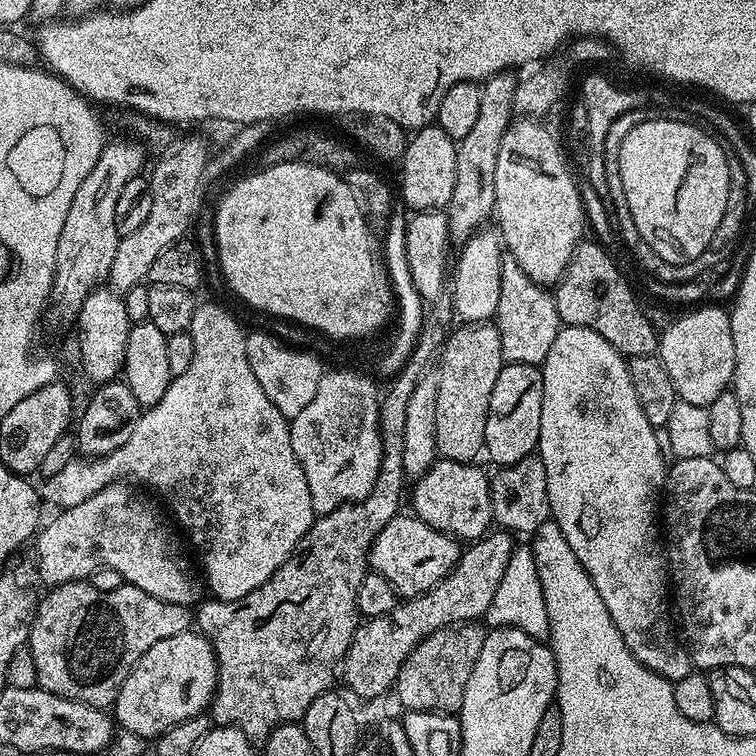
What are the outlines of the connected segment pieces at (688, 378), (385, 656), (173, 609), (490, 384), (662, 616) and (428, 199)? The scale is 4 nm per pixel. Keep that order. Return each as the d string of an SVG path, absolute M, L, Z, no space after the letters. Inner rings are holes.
M700 306L689 316L676 320L668 329L663 329L658 340L658 355L666 366L666 374L676 387L679 399L694 406L707 408L718 394L729 391L732 375L736 369L732 318L720 306Z
M492 530L483 538L469 543L461 551L460 560L446 579L437 582L428 592L421 592L397 603L390 615L373 616L357 627L348 653L342 661L342 676L356 696L375 701L395 685L402 662L427 636L440 628L465 622L476 622L485 615L506 571L514 549L513 533Z
M87 579L71 580L65 584L55 585L49 592L52 593L45 600L41 599L37 603L36 611L32 618L32 629L28 635L28 643L26 645L34 654L34 667L38 669L37 685L45 688L46 691L55 696L89 704L95 708L107 709L109 706L115 705L118 694L122 690L122 682L126 682L130 670L142 658L142 654L146 654L146 650L150 650L150 646L155 646L157 642L162 642L162 638L174 638L174 634L182 634L189 631L190 625L194 620L193 613L185 605L167 604L158 598L154 598L154 594L146 594L146 590L138 590L138 586L127 582L122 586L118 586L118 590L94 590L94 586Z
M465 323L464 328L457 327L449 331L447 340L439 351L438 365L440 373L435 373L438 382L438 406L434 418L436 431L436 451L443 459L457 460L463 464L475 461L476 455L484 452L484 435L486 434L486 418L490 410L490 393L494 391L494 382L498 382L498 374L506 363L502 354L502 342L495 323Z
M571 326L561 327L560 332L554 338L554 346L550 346L550 354L546 354L542 365L544 374L544 393L542 394L542 422L540 423L540 443L538 445L538 455L540 461L546 466L546 490L548 491L548 506L551 519L555 520L558 526L562 526L562 534L566 534L566 542L570 542L570 550L578 554L578 562L590 574L590 582L594 582L602 602L606 602L606 610L610 610L610 618L614 618L614 626L618 626L618 634L622 634L624 644L650 670L654 670L660 676L665 676L667 680L678 681L686 678L688 672L693 671L694 665L692 657L688 654L687 647L676 645L676 640L672 637L674 624L668 621L670 616L670 573L666 559L666 548L662 543L662 528L658 523L658 505L662 500L662 489L666 475L666 463L664 464L665 453L662 451L662 440L658 437L657 429L650 426L642 406L638 402L638 394L634 394L634 382L630 382L628 365L625 357L606 342L594 330L585 328L573 328Z
M438 126L418 128L411 133L404 155L398 164L398 167L400 167L400 188L398 184L398 192L399 195L400 192L404 195L404 200L412 207L411 211L413 213L447 209L450 198L454 194L456 146L457 141L450 139Z

